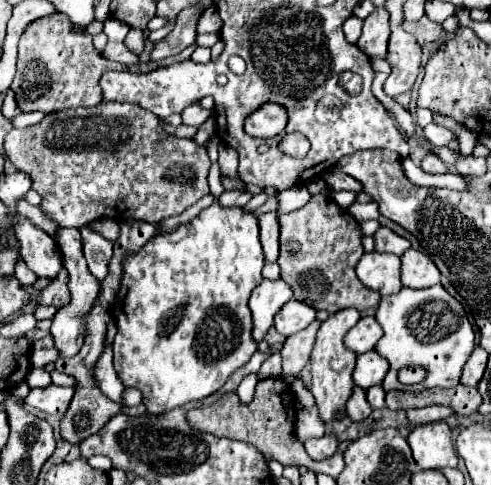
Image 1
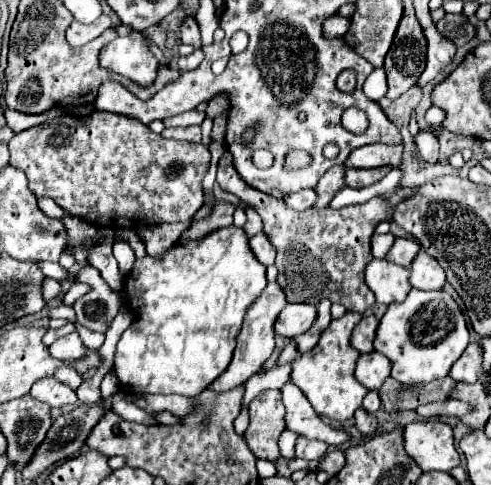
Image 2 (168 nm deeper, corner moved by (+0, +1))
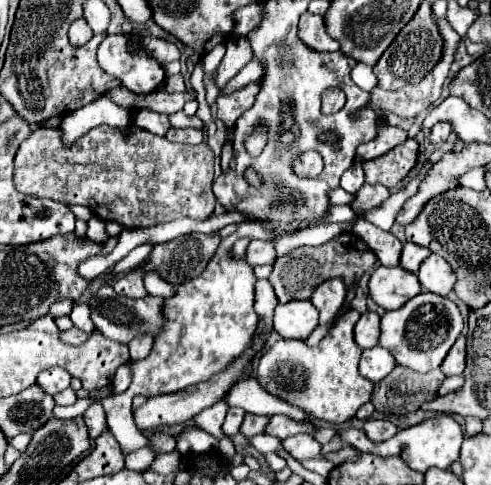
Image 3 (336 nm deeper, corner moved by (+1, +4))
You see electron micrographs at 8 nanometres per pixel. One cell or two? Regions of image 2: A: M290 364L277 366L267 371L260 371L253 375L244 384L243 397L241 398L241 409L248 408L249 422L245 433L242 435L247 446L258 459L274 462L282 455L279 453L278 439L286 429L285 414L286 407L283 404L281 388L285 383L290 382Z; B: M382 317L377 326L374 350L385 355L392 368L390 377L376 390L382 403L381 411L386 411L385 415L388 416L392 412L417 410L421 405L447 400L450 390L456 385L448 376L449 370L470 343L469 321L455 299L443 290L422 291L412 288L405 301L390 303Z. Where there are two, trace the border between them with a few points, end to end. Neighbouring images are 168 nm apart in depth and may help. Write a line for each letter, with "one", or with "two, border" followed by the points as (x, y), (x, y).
A: two, border (279, 390), (269, 388), (261, 391), (247, 405), (248, 407)
B: two, border (390, 376), (402, 384), (408, 385), (434, 381), (442, 376), (448, 376)

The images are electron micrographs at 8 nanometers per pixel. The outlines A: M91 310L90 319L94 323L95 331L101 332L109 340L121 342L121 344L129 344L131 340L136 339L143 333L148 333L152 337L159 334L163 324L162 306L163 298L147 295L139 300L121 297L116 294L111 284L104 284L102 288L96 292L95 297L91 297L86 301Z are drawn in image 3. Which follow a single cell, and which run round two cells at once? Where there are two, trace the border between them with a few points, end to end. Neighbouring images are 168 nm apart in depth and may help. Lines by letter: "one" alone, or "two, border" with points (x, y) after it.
A: one

